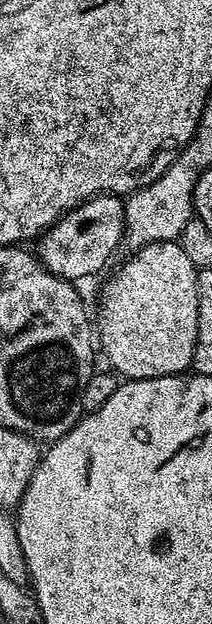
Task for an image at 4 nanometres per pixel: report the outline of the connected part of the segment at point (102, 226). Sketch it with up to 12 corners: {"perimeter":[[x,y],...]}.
{"perimeter":[[123,200],[80,202],[38,241],[62,280],[95,276],[123,243]]}

